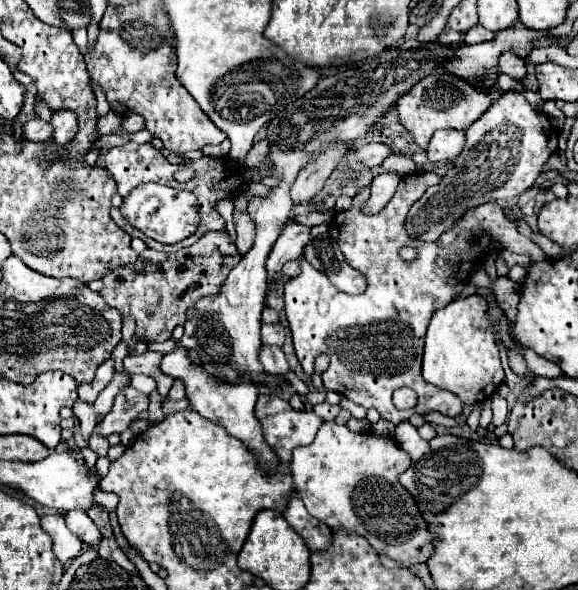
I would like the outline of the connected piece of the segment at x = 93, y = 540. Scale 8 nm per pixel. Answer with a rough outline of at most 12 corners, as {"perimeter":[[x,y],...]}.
{"perimeter":[[83,509],[65,513],[67,527],[87,545],[101,541],[101,531]]}

